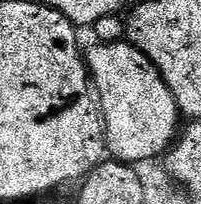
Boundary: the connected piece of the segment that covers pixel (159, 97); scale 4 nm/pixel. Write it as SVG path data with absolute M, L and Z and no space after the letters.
M97 42L94 45L94 48L90 52L88 49L87 52L87 67L105 121L105 142L108 155L114 160L120 160L122 164L134 166L156 161L156 156L164 157L176 141L179 129L182 127L181 120L183 121L183 113L177 107L167 82L159 74L151 58L147 58L147 54L143 54L134 44Z

